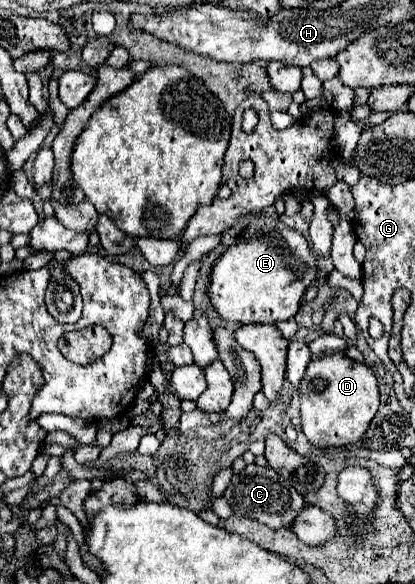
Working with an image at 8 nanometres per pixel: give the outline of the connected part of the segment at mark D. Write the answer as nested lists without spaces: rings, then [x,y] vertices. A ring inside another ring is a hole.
[[[341,354],[321,356],[309,362],[309,368],[299,384],[301,394],[301,424],[307,440],[319,448],[345,446],[357,442],[369,422],[377,414],[379,390],[373,372],[355,360]]]

